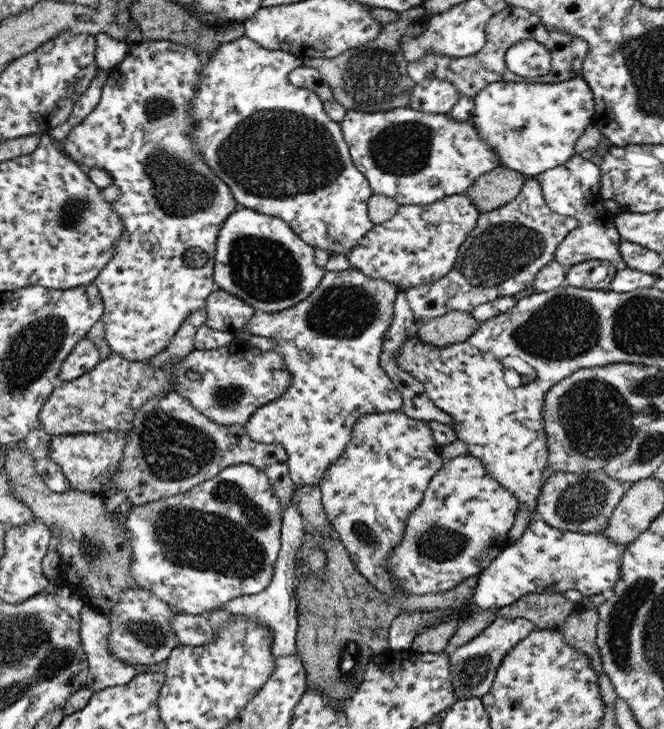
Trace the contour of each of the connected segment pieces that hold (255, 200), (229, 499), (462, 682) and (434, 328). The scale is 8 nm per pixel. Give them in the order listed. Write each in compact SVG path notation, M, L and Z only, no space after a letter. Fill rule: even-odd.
M246 36L236 38L236 40L228 42L228 44L220 45L208 59L204 60L202 71L200 71L200 75L198 75L198 89L196 89L196 95L194 95L192 101L190 101L188 114L190 114L192 122L194 122L191 128L192 144L194 144L194 150L202 156L202 160L210 166L210 170L212 170L224 184L228 185L228 189L231 191L235 202L240 205L240 208L248 208L249 210L260 212L260 214L284 220L284 223L288 224L303 242L312 245L315 249L326 250L330 256L334 254L345 255L348 254L352 248L359 246L360 240L366 237L368 231L374 226L367 214L367 201L373 196L373 193L366 176L356 168L350 156L349 146L344 140L340 123L332 120L332 118L326 114L326 111L323 109L322 101L315 92L293 85L288 80L288 74L302 65L303 59L301 57L296 57L294 54L280 50L262 48L260 44Z
M251 464L232 465L224 468L224 470L220 471L210 480L205 480L186 492L150 501L142 505L130 504L127 508L129 512L124 523L124 528L126 528L126 542L132 546L132 554L134 555L134 560L129 564L132 576L138 582L140 589L150 590L154 596L166 602L174 612L185 612L189 615L207 615L208 612L213 609L222 608L228 601L238 596L262 592L272 582L275 572L275 562L281 548L283 508L280 500L278 500L278 496L274 496L274 490L272 490L272 484L270 484L268 476L255 466Z
M496 617L480 634L449 653L451 682L456 699L482 699L488 695L498 668L505 660L504 656L535 629L536 625L525 618Z
M450 311L443 316L418 321L417 335L430 343L445 347L454 343L464 342L479 328L479 321L466 311Z

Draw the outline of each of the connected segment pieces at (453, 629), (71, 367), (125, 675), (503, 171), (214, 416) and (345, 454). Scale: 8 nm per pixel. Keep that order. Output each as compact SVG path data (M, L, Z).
M452 619L436 624L418 635L411 644L409 651L416 653L437 653L444 651L446 646L460 627L460 620Z
M86 336L76 344L73 352L70 352L66 357L66 360L64 360L60 367L57 379L62 380L62 382L76 380L82 374L90 372L99 362L100 352L94 346L94 342Z
M90 603L84 604L79 616L80 624L80 640L82 641L82 648L86 652L86 659L88 662L88 675L86 686L95 694L116 686L124 686L132 681L132 678L137 676L133 665L128 665L114 659L114 656L108 652L108 635L112 626L107 613L100 610L95 605Z
M498 166L478 177L464 194L480 213L492 211L518 197L527 178L520 172Z
M234 337L226 346L196 350L182 357L172 371L176 392L186 398L200 414L215 424L245 425L256 409L276 400L290 387L292 376L278 352L262 351Z
M401 410L382 413L368 413L352 427L352 439L341 452L340 457L326 469L324 477L318 484L322 490L322 504L328 521L339 534L339 539L346 547L348 555L356 569L366 577L378 591L388 595L390 599L402 597L404 592L392 584L392 576L386 568L388 555L400 543L408 515L420 504L428 488L430 479L443 466L440 447L436 444L428 421L406 416Z

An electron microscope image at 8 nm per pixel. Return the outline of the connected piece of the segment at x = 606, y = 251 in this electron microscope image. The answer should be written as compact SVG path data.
M576 154L567 163L549 168L536 175L535 178L541 186L546 204L552 212L577 221L577 227L566 235L558 246L553 260L566 268L588 260L606 260L614 264L617 270L624 270L627 264L619 252L619 245L623 239L616 229L615 218L608 213L599 196L601 180L599 166L582 158L580 154Z

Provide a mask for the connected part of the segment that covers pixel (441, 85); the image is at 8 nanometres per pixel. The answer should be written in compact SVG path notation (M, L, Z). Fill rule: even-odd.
M428 78L424 82L418 82L410 93L410 108L418 112L428 112L428 114L447 114L460 97L458 88L440 78Z

